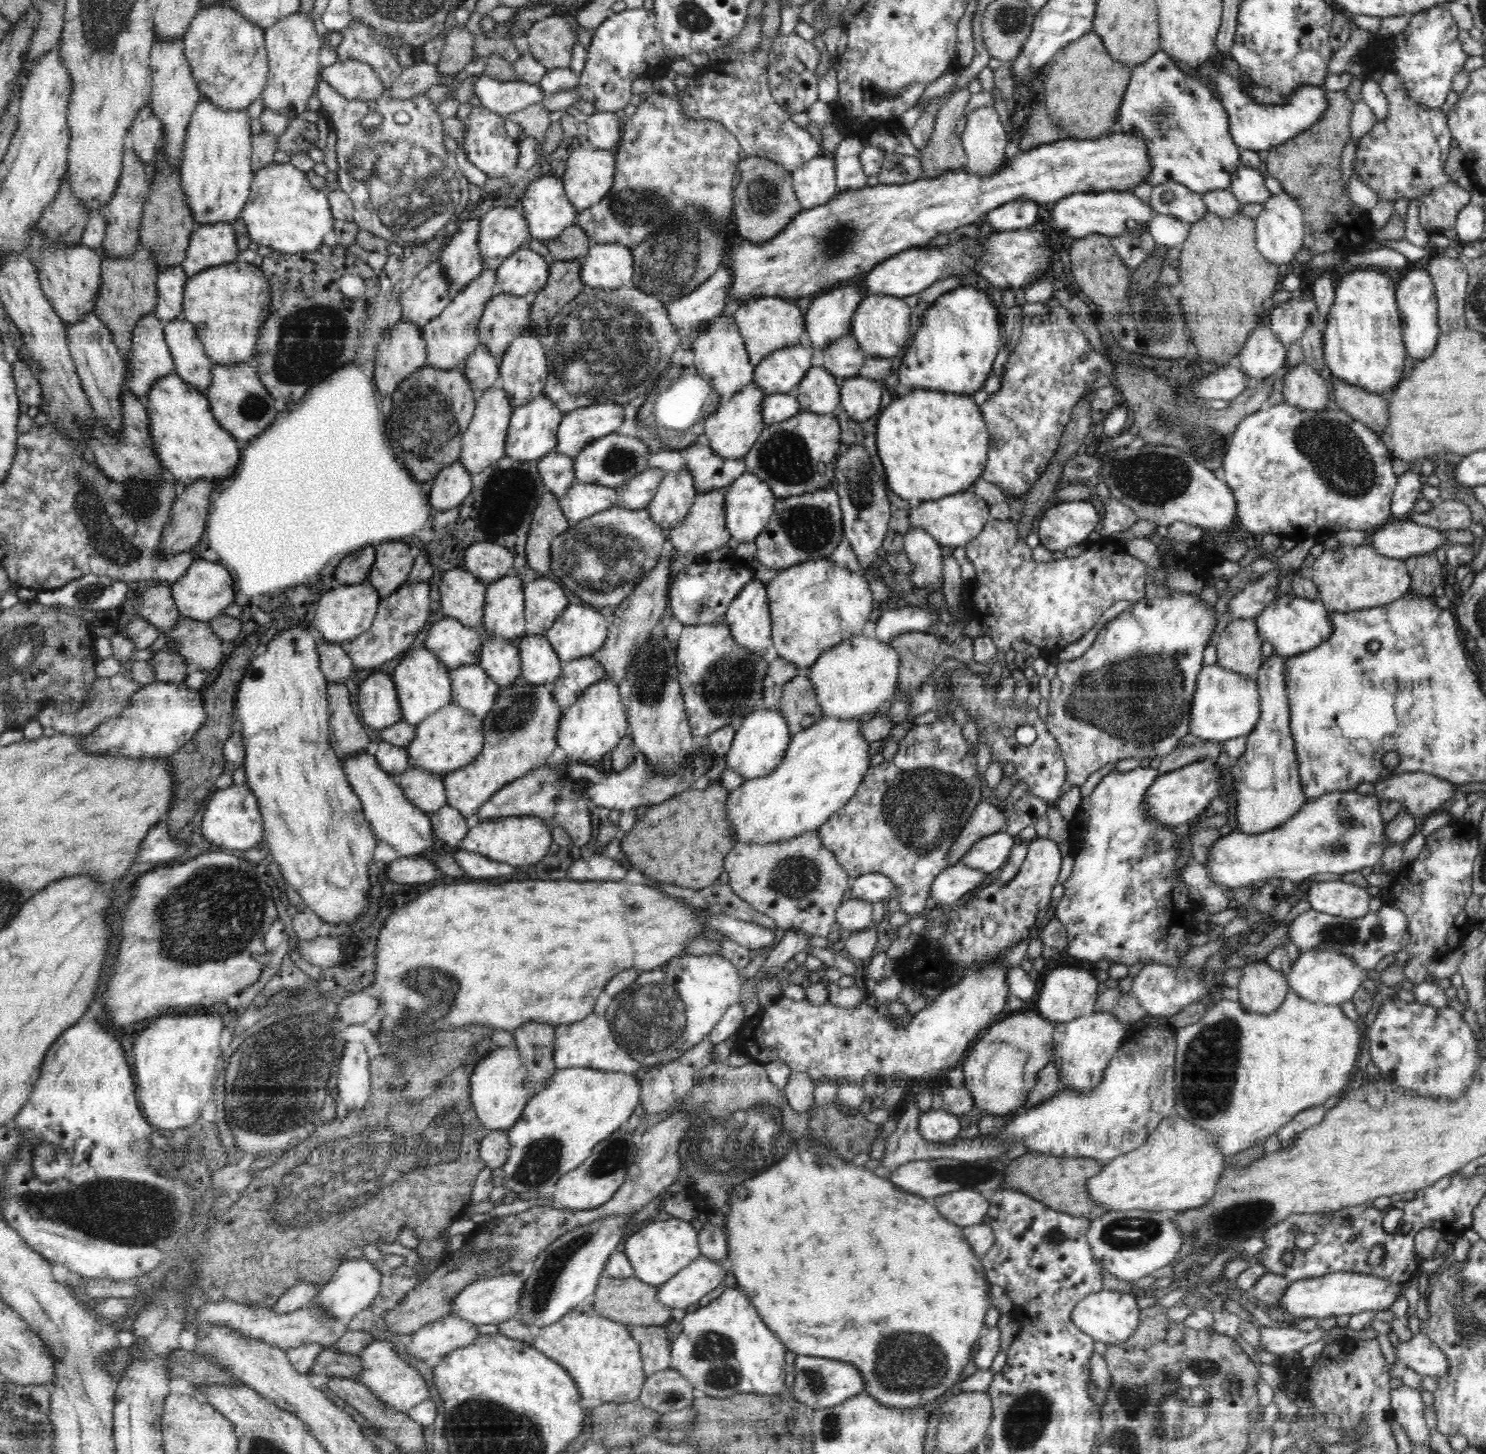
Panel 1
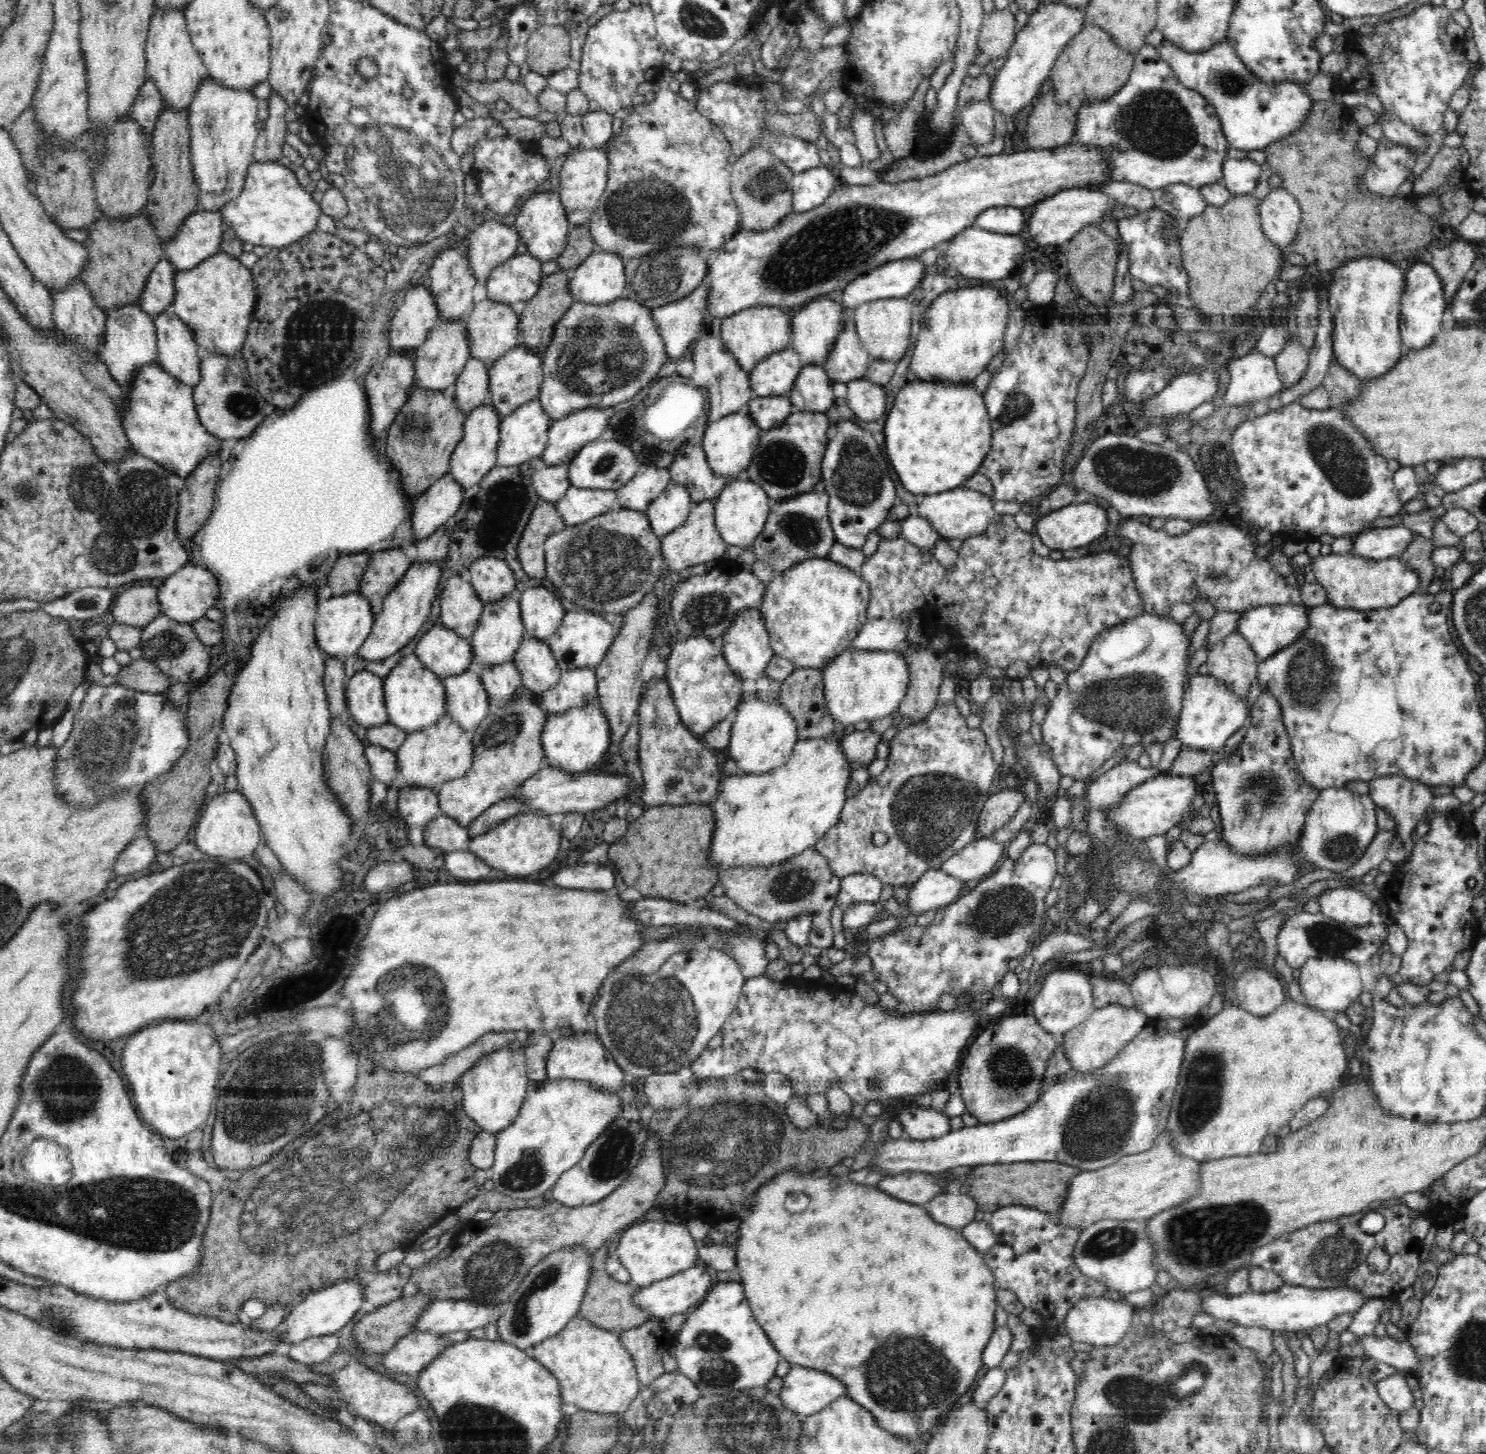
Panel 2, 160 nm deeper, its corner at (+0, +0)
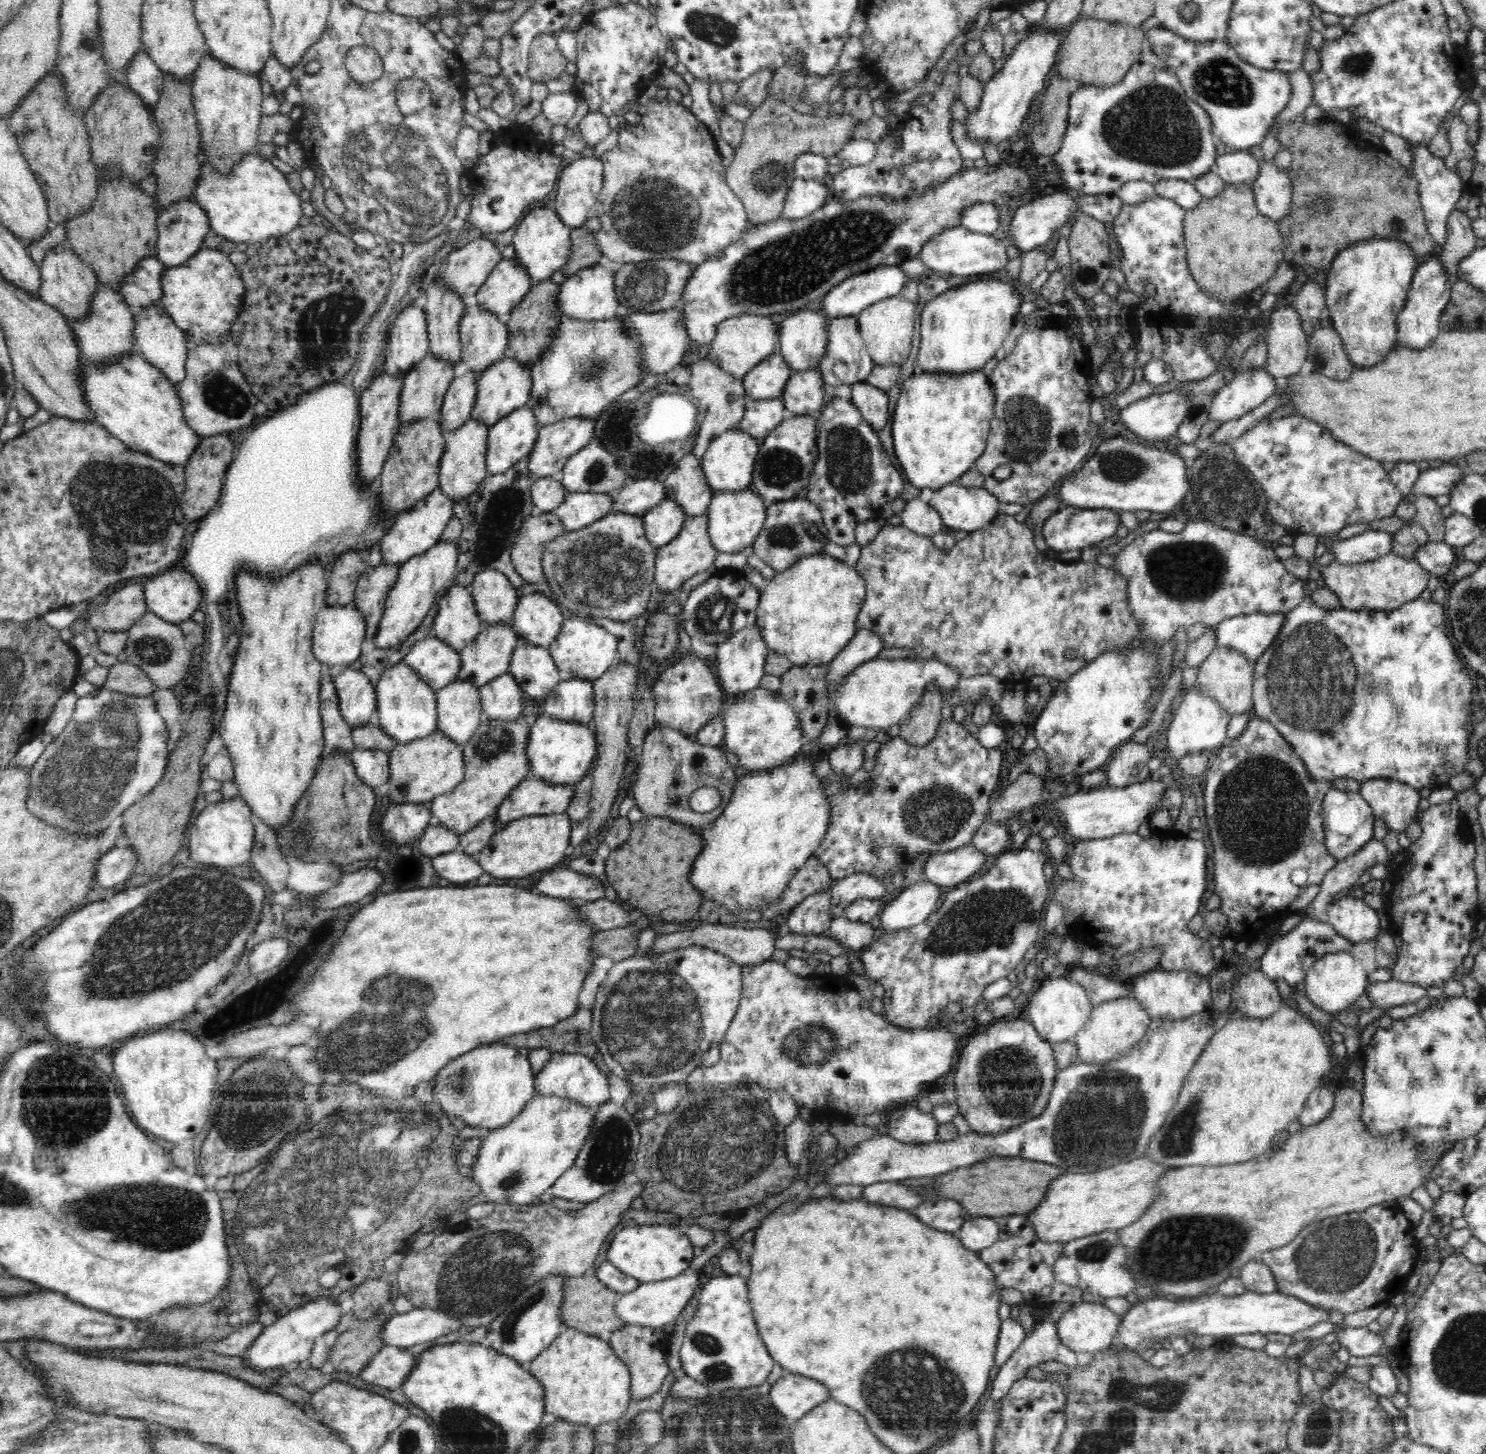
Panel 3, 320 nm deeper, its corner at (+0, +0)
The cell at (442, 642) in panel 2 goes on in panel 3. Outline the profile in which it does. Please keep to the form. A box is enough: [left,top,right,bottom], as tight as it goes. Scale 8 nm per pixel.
[403,636,460,691]

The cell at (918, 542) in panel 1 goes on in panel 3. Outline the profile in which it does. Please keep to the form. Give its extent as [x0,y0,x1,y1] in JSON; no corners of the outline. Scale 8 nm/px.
[899,498,947,537]

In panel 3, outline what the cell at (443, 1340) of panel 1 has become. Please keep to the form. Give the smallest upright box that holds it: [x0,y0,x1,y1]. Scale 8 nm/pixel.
[359,1347,421,1390]

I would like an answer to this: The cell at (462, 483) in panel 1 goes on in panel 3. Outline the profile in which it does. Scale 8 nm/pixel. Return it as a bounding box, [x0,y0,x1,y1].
[379,487,455,567]

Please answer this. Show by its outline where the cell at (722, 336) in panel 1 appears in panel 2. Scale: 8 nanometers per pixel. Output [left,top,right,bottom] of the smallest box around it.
[691,335,752,426]

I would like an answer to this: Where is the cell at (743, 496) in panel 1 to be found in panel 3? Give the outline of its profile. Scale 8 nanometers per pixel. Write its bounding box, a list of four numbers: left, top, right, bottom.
[708,488,767,553]

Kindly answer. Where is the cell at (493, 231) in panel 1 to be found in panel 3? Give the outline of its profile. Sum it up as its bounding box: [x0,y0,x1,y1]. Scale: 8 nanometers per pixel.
[436,236,500,307]

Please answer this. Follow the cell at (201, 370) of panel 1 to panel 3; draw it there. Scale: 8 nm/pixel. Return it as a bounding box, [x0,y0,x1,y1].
[134,304,191,382]

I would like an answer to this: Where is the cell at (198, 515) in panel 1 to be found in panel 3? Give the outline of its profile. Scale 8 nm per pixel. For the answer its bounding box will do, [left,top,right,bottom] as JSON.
[181,433,235,520]

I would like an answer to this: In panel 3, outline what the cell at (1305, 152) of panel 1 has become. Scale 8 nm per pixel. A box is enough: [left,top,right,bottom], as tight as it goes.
[1277,114,1435,270]

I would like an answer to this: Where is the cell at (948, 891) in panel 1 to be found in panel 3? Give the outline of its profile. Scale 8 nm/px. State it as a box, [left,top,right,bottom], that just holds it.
[879,880,941,933]

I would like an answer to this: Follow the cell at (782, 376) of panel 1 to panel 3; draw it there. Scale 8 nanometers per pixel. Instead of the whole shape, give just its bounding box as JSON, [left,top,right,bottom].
[743,351,792,400]

